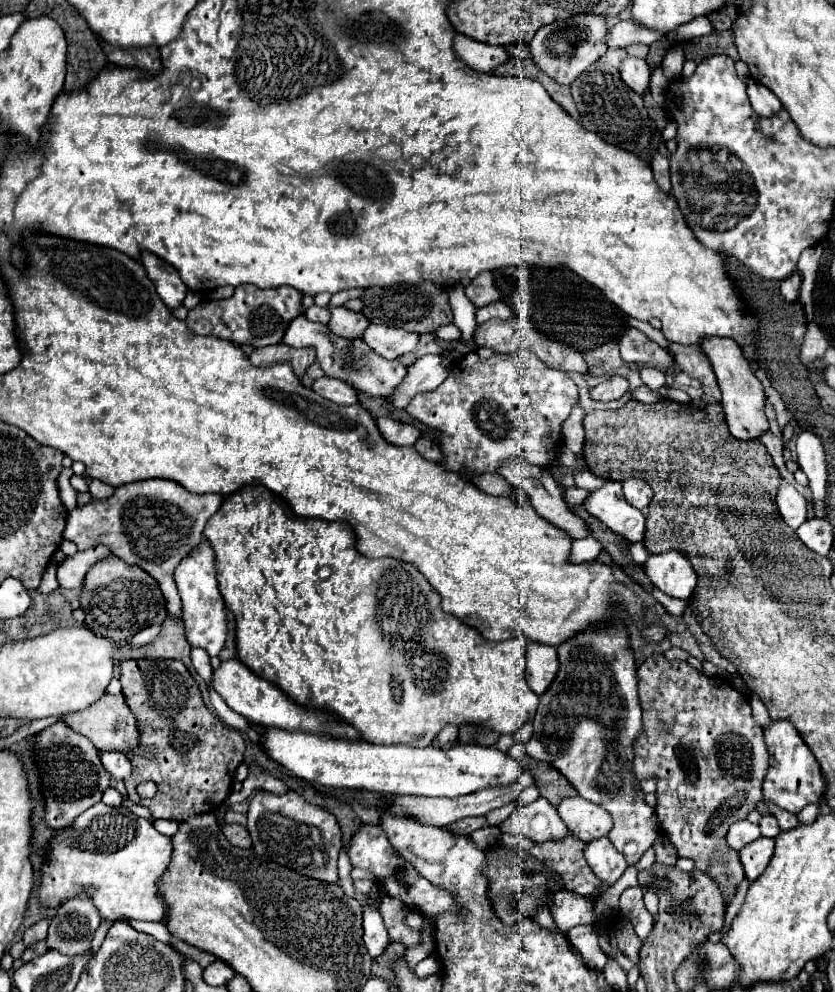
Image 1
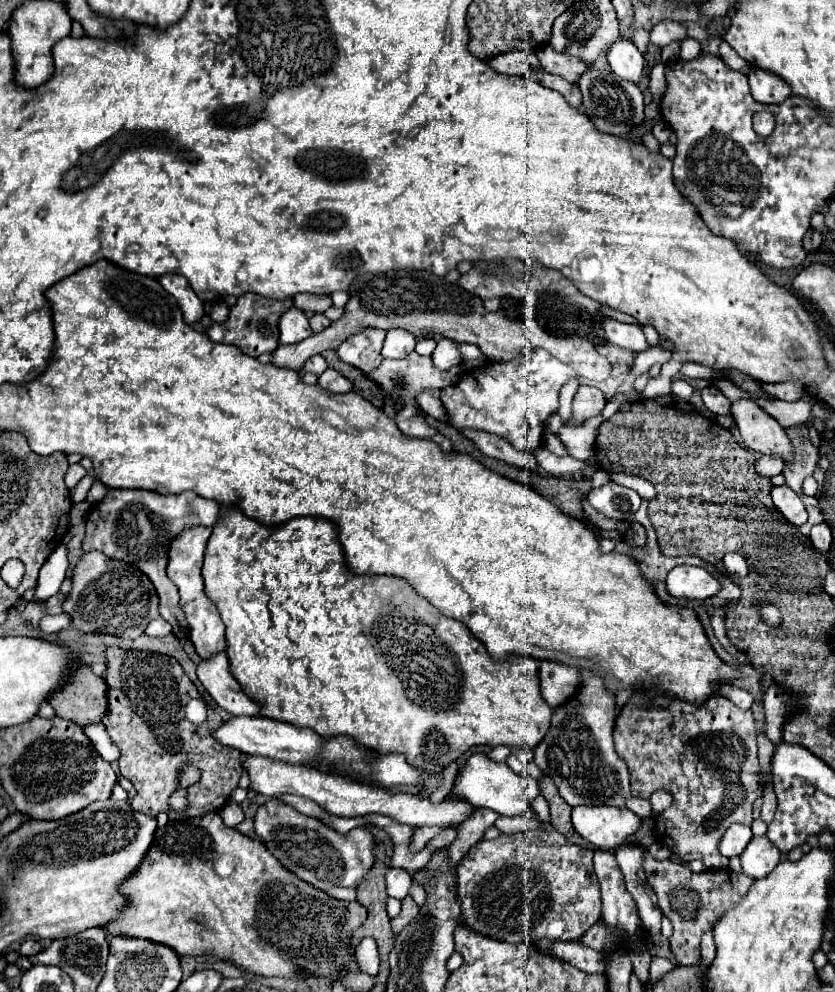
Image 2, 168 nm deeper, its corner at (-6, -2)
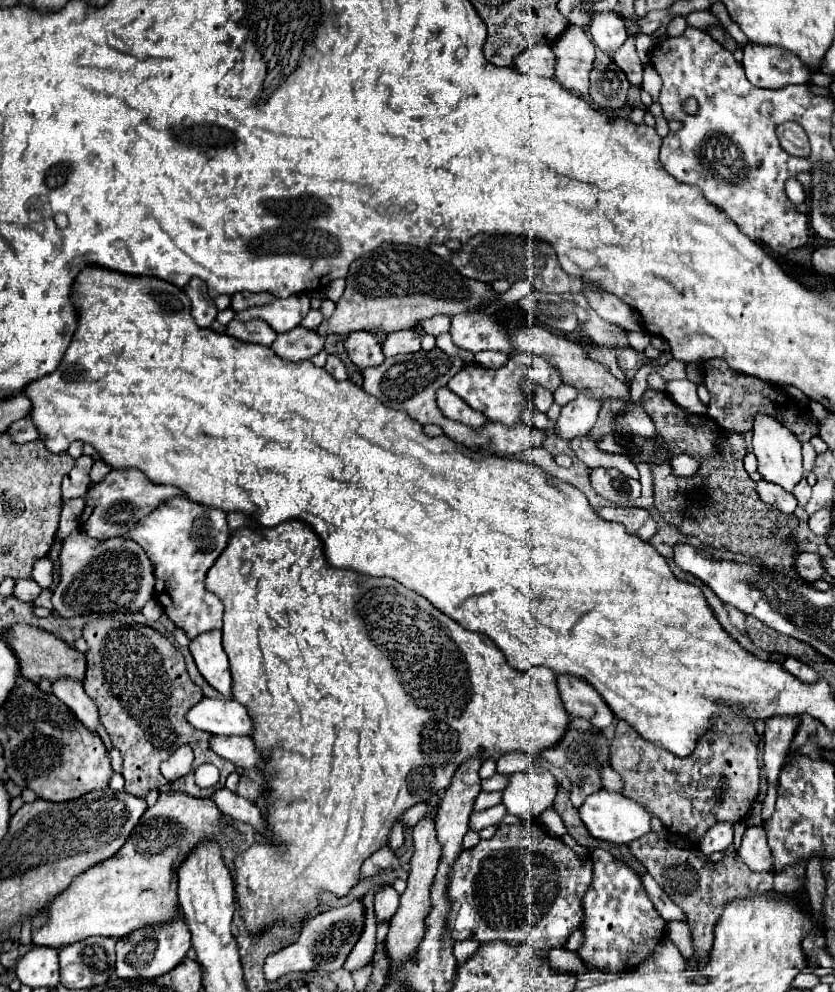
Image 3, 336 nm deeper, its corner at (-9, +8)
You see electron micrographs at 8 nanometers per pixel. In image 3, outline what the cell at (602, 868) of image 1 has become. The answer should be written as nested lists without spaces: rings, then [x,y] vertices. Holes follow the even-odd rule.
[[[594,849],[590,859],[592,881],[582,899],[584,921],[580,929],[584,931],[584,941],[578,949],[578,957],[590,969],[622,975],[634,971],[654,953],[654,947],[664,937],[666,921],[654,909],[652,901],[642,889],[640,877],[630,867],[604,849]]]

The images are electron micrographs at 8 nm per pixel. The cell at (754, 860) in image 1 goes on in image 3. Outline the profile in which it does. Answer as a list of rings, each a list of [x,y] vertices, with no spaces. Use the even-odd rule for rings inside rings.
[[[748,827],[738,855],[750,867],[750,871],[772,871],[772,853],[766,843],[764,827]]]

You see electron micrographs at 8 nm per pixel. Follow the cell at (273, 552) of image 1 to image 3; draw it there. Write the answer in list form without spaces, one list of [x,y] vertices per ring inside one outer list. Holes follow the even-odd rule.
[[[286,521],[286,523],[280,523],[276,527],[260,527],[258,531],[254,529],[236,529],[230,537],[230,543],[228,547],[224,549],[224,553],[218,557],[218,561],[212,565],[212,569],[208,571],[206,575],[206,589],[212,591],[214,595],[220,597],[220,601],[224,603],[224,627],[222,627],[222,633],[224,633],[224,651],[230,659],[230,671],[232,671],[232,699],[236,699],[238,703],[246,705],[250,717],[254,717],[254,733],[250,733],[250,737],[254,739],[254,743],[258,745],[258,749],[266,749],[266,753],[270,753],[270,765],[266,765],[266,769],[260,769],[260,773],[266,777],[268,781],[268,797],[266,797],[266,815],[264,815],[264,821],[266,821],[266,827],[270,831],[272,837],[266,837],[264,841],[256,841],[250,849],[246,849],[244,853],[238,853],[234,857],[234,871],[236,871],[236,895],[238,895],[238,905],[240,905],[240,915],[242,915],[242,921],[246,925],[246,931],[252,935],[252,937],[258,937],[262,935],[272,923],[284,923],[284,925],[290,925],[294,929],[300,929],[302,921],[314,913],[314,911],[322,911],[324,909],[324,901],[320,901],[320,893],[332,893],[334,897],[346,897],[350,893],[352,887],[358,885],[358,873],[360,873],[360,867],[364,863],[366,857],[370,857],[372,853],[376,853],[378,849],[382,849],[382,845],[388,845],[388,837],[390,837],[390,829],[392,825],[396,823],[396,819],[406,811],[410,809],[412,805],[416,803],[422,803],[422,801],[428,801],[432,795],[436,795],[438,791],[446,789],[452,773],[456,771],[456,767],[460,765],[462,757],[470,759],[470,757],[486,757],[486,759],[500,759],[502,755],[506,753],[512,753],[512,751],[524,751],[526,755],[540,755],[542,751],[546,749],[552,749],[552,745],[558,745],[558,739],[562,739],[562,733],[566,731],[566,723],[570,723],[570,715],[566,713],[564,705],[562,705],[562,699],[560,699],[560,693],[558,693],[558,683],[556,683],[556,673],[546,669],[546,667],[532,667],[530,671],[516,671],[512,669],[508,663],[506,663],[506,657],[502,655],[502,651],[492,643],[490,637],[486,637],[484,633],[474,633],[474,631],[466,631],[462,625],[458,625],[456,621],[452,621],[450,617],[446,617],[444,613],[440,613],[434,605],[430,605],[428,599],[420,597],[418,593],[406,589],[404,585],[396,583],[394,579],[376,579],[376,577],[368,577],[368,575],[362,575],[358,577],[356,571],[350,571],[350,569],[336,569],[336,567],[330,567],[326,565],[326,559],[324,559],[324,551],[322,551],[322,541],[318,539],[318,535],[314,535],[314,531],[302,523],[302,521]],[[250,561],[252,563],[252,571],[248,575],[242,575],[240,573],[240,567],[242,563]]]

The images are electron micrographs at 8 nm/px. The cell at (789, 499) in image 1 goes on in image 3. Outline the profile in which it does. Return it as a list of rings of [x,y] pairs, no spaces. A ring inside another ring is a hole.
[[[758,481],[756,483],[756,493],[764,503],[772,505],[774,509],[780,509],[782,513],[794,513],[794,509],[798,507],[794,495],[780,489],[780,485],[772,485],[768,481]]]

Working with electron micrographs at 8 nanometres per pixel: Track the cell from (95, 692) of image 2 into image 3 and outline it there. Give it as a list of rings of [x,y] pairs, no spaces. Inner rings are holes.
[[[16,623],[10,629],[6,629],[2,633],[2,639],[14,647],[14,655],[18,657],[18,665],[20,665],[20,673],[22,677],[30,679],[32,683],[38,683],[42,677],[48,677],[50,681],[54,681],[56,677],[68,675],[74,679],[84,679],[84,671],[86,671],[86,657],[82,653],[78,653],[74,647],[70,647],[68,643],[64,643],[62,639],[58,639],[56,635],[32,627],[32,625],[24,625],[24,623]]]

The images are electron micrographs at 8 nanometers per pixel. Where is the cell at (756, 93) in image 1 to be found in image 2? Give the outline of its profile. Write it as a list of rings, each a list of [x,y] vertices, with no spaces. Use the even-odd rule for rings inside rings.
[[[751,69],[749,71],[749,85],[751,85],[751,95],[759,103],[783,103],[789,95],[791,89],[783,79],[769,71],[759,71]]]

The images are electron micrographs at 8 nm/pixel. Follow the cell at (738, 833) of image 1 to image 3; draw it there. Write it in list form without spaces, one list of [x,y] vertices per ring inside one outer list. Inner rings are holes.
[[[718,823],[698,843],[698,849],[704,855],[712,855],[716,851],[724,851],[732,843],[732,839],[734,839],[734,835],[732,835],[732,823]]]

